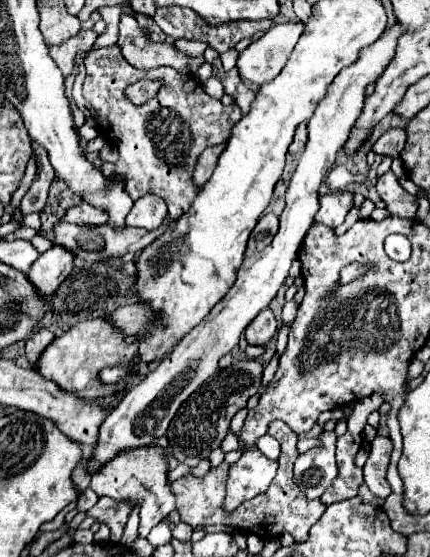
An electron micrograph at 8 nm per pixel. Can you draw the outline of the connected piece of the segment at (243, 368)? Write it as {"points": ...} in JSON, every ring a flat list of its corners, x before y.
{"points":[[240,360,230,368,218,370,204,386,200,386,176,412,176,418,170,422,166,432,170,440,170,452,176,460,196,466,212,450,216,450,224,436,228,434,232,416,246,406,248,398,256,394,262,386,262,362,258,360]]}

